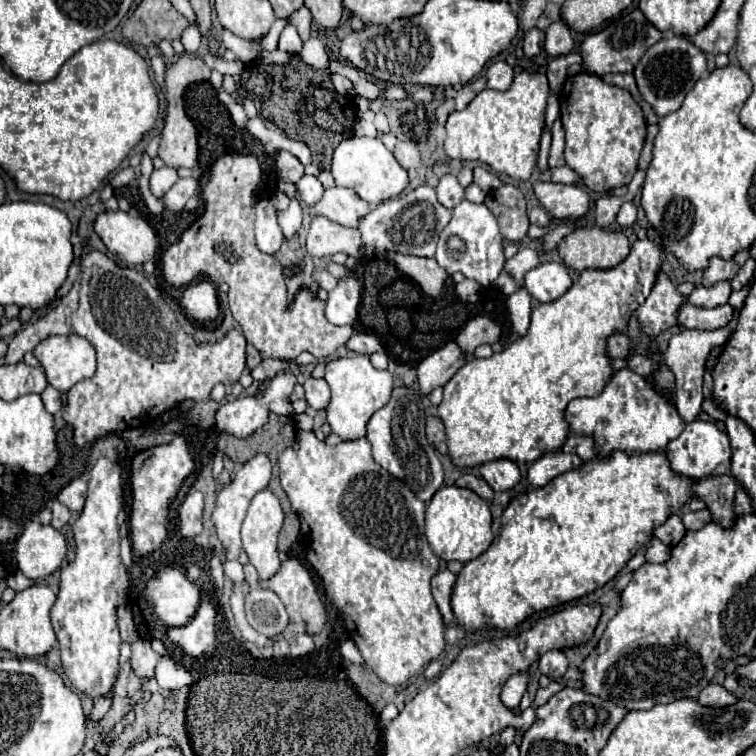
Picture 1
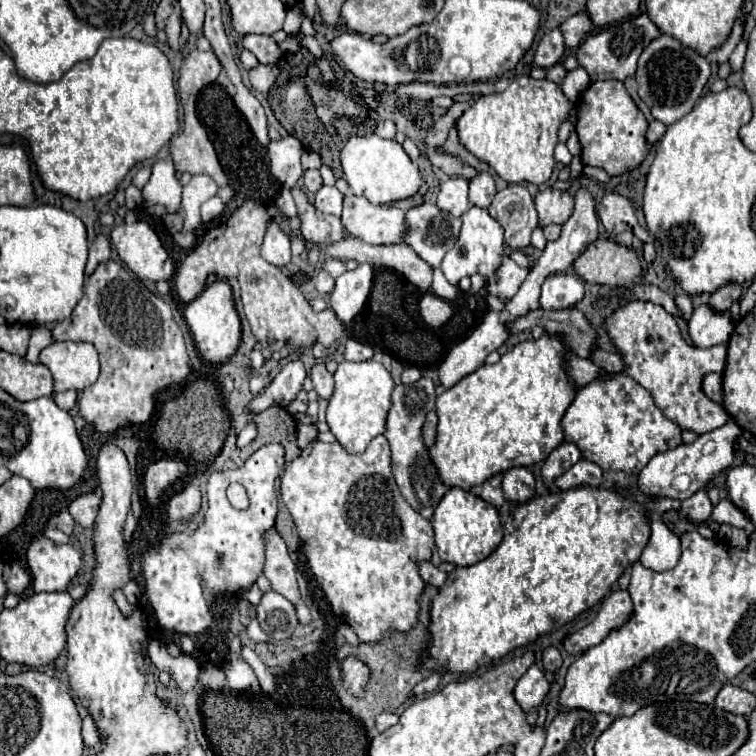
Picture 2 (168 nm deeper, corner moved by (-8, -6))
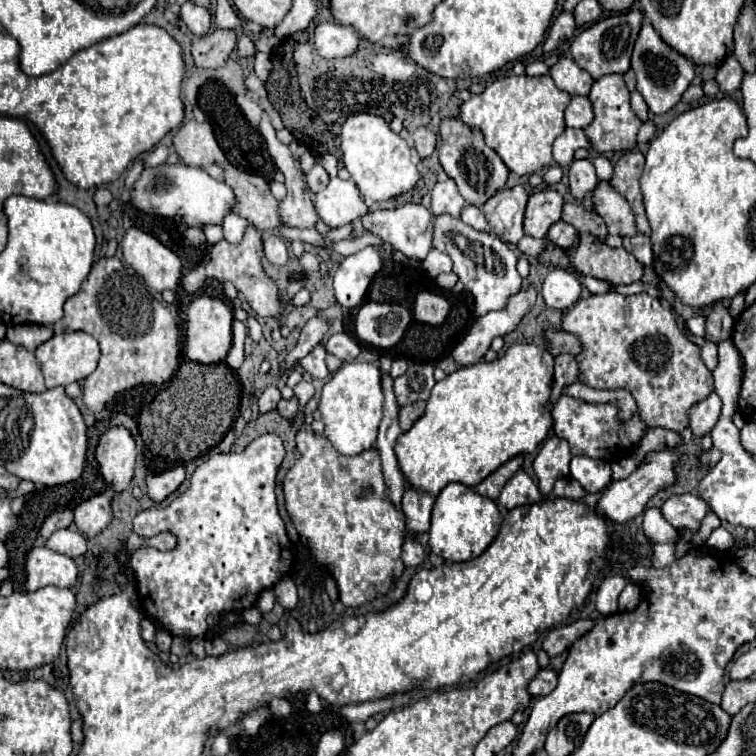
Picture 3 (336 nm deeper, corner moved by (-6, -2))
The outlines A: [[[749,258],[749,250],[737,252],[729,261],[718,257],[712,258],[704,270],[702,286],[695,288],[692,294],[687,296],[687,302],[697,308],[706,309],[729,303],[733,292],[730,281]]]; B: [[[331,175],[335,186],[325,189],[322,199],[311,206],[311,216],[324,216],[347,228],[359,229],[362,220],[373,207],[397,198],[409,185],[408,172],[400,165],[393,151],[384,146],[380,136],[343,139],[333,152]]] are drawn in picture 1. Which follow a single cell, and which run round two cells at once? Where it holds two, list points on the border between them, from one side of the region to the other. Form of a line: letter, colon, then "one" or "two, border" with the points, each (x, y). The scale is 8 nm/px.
A: two, border (729, 282), (726, 280), (717, 281), (709, 287), (702, 285)
B: two, border (336, 185), (351, 187), (372, 207)

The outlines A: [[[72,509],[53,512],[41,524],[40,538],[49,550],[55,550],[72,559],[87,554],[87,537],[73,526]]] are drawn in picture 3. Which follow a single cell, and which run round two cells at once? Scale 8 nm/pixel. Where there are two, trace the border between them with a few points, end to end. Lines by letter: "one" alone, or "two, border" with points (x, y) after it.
A: two, border (71, 527), (56, 529), (43, 540)

